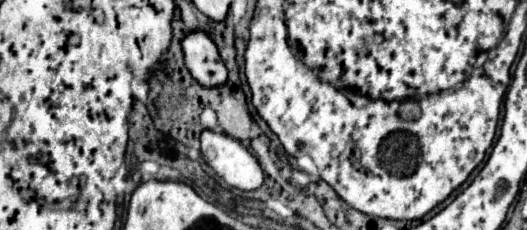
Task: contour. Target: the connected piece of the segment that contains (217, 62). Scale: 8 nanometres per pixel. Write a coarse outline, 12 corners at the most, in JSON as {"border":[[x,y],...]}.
{"border":[[206,32],[182,42],[184,64],[206,88],[228,82],[228,70]]}

